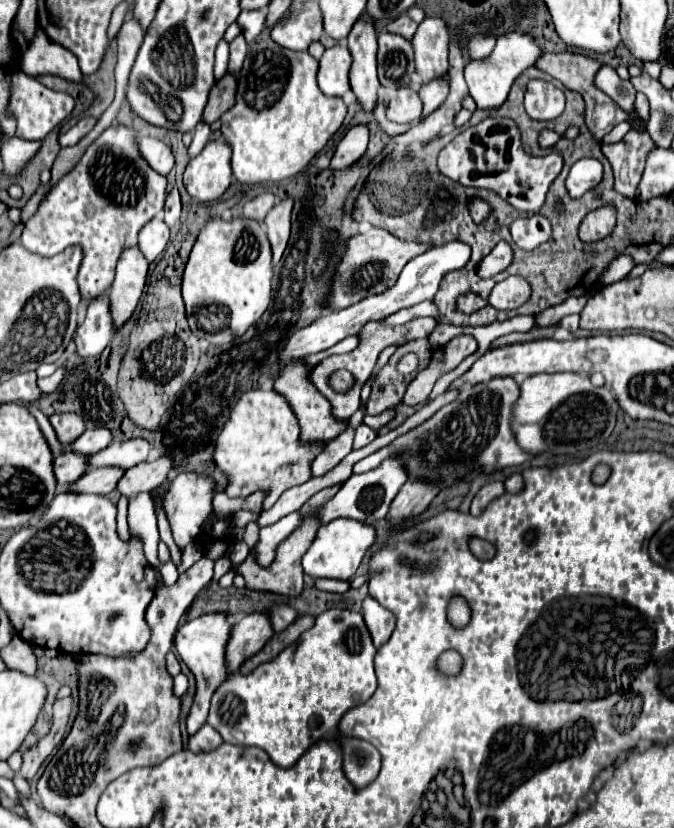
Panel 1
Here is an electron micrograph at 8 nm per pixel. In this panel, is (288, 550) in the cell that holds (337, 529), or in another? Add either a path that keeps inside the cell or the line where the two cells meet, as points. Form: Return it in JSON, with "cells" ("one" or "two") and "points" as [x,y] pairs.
{"cells":"two","points":[[305,573],[301,565],[301,559],[315,540],[321,525]]}

